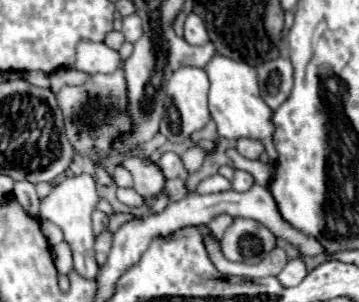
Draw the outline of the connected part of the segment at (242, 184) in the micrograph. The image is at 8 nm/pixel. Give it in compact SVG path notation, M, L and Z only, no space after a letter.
M236 171L234 179L232 179L232 189L236 189L236 191L248 191L252 187L252 183L254 183L254 177L250 173Z

